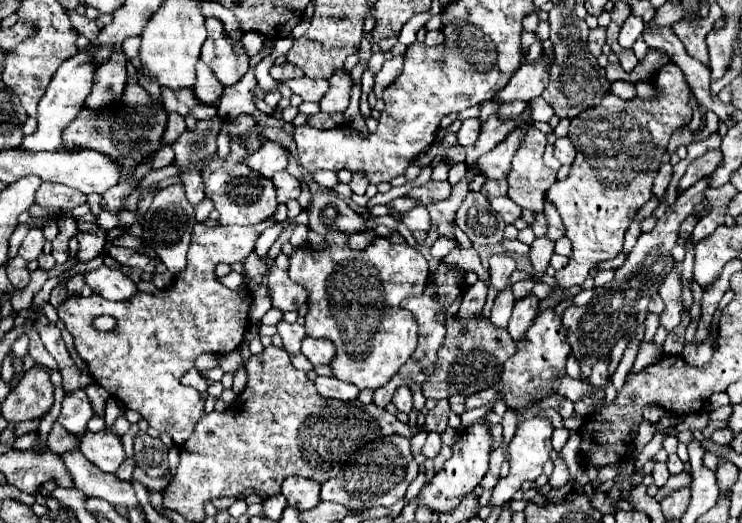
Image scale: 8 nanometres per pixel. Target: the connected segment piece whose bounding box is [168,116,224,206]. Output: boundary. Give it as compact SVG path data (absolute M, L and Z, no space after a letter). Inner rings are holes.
M214 116L210 120L198 120L194 130L186 128L176 142L168 144L176 152L174 166L180 170L180 178L192 206L198 206L204 200L200 162L202 158L216 152L216 136L222 124L224 120L220 116Z

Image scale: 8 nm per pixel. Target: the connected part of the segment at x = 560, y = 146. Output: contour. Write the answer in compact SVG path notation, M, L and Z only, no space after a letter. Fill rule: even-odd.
M558 138L554 144L554 156L562 162L562 164L572 164L576 150L572 146L572 142L568 138Z

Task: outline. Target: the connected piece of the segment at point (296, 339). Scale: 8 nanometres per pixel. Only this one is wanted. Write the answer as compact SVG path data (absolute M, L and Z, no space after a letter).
M280 320L280 322L276 324L276 328L278 328L280 338L284 340L284 348L286 348L290 354L300 352L300 342L302 342L302 338L306 336L304 326L298 324L298 322L290 324L290 322L286 322L286 320Z

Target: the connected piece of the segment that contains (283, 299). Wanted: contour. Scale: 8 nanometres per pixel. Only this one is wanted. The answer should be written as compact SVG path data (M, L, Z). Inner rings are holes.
M286 254L276 256L272 268L268 270L268 288L272 292L272 306L282 312L298 310L308 300L308 292L304 290L304 286L288 278L288 256Z

